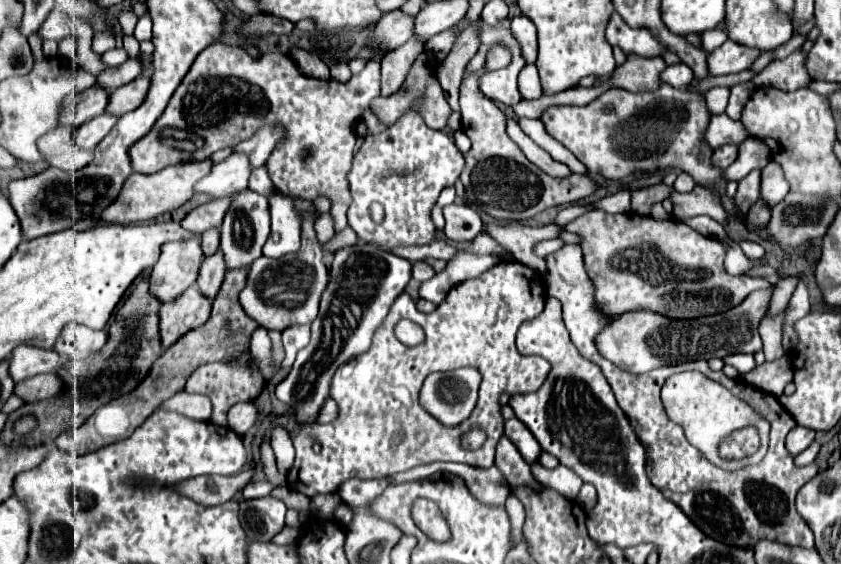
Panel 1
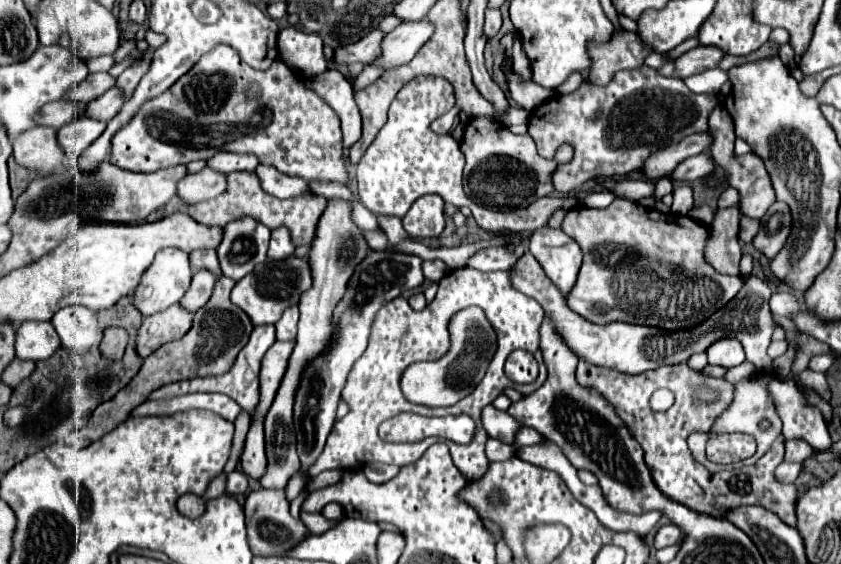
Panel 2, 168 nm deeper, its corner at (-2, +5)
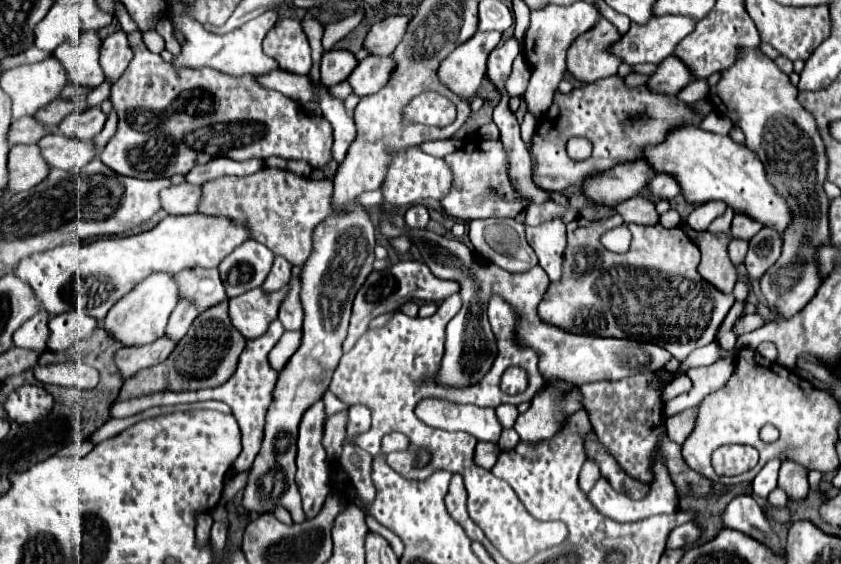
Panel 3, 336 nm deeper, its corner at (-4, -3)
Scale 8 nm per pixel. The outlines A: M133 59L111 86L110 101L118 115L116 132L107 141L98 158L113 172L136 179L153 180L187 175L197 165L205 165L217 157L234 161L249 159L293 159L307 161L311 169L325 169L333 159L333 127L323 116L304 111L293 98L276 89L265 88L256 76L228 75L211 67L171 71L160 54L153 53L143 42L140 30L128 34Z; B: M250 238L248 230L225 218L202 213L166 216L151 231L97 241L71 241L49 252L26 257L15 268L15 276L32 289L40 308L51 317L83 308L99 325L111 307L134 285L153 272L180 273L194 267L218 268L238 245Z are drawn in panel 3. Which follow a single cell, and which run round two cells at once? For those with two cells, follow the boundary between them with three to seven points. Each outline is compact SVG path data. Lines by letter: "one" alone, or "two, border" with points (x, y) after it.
A: one
B: one

